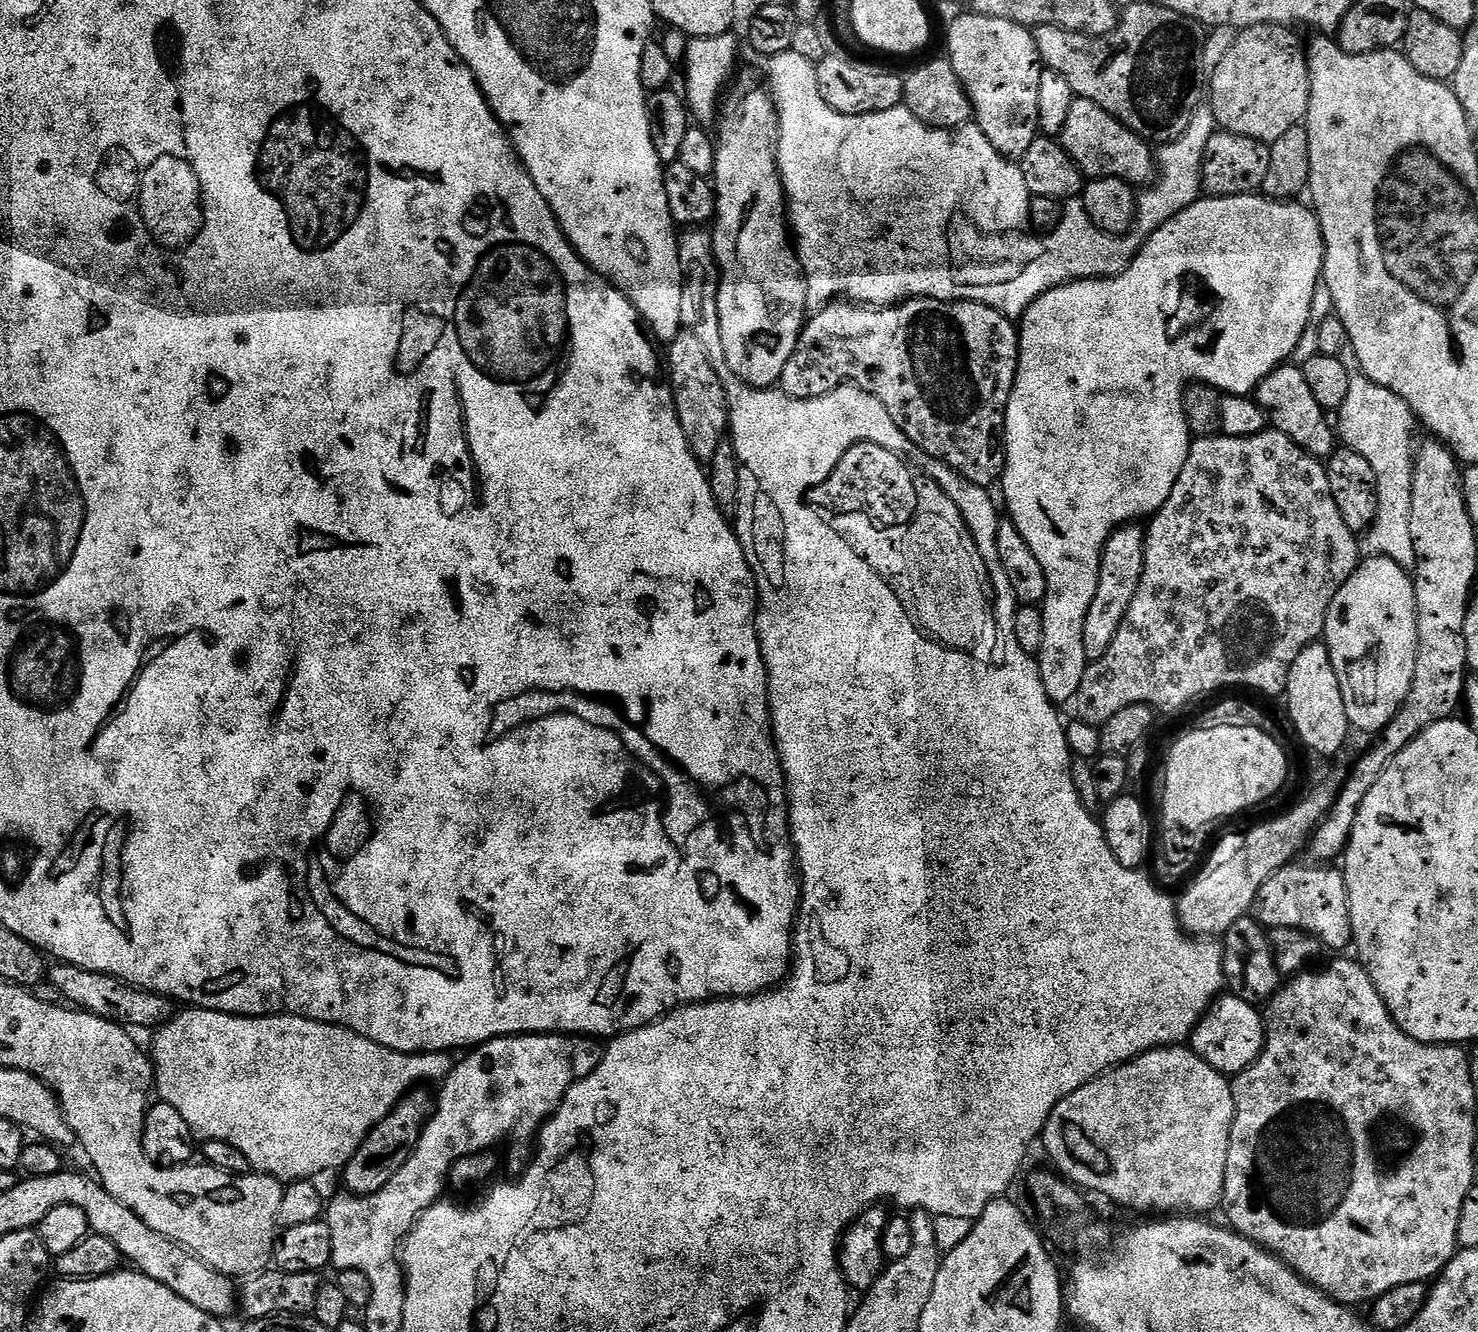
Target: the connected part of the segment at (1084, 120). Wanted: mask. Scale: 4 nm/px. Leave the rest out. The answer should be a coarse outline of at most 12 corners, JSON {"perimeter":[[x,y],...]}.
{"perimeter":[[1077,98],[1058,140],[1085,177],[1144,186],[1149,141]]}

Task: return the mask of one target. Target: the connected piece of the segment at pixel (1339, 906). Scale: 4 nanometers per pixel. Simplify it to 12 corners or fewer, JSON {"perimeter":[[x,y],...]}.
{"perimeter":[[1293,862],[1258,890],[1251,915],[1349,947],[1343,871]]}

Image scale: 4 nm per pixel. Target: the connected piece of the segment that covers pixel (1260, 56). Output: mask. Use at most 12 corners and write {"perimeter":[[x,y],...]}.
{"perimeter":[[1243,29],[1211,69],[1223,131],[1272,145],[1308,115],[1305,45]]}

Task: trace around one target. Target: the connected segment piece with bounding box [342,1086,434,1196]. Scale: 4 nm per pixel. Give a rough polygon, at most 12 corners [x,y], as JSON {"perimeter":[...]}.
{"perimeter":[[416,1086],[342,1169],[353,1196],[378,1194],[410,1158],[434,1111]]}

